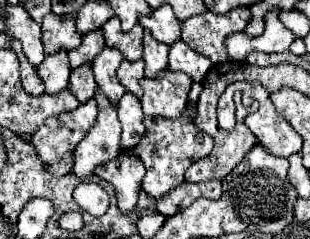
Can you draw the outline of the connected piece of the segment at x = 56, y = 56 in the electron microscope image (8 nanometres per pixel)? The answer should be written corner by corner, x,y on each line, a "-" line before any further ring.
57,51
53,55
47,55
37,69
39,69
39,77
45,83
45,91
49,95
55,95
69,87
71,67
67,59
67,51

